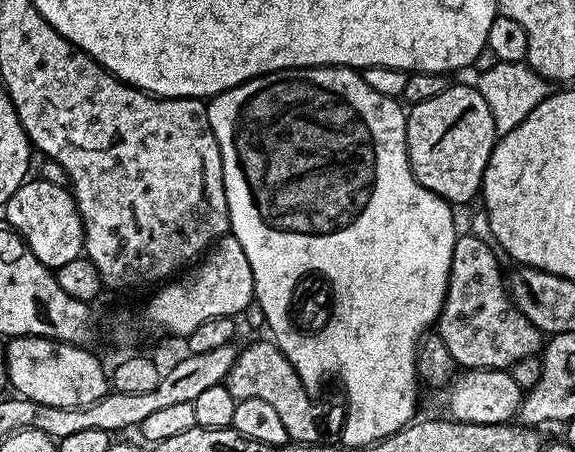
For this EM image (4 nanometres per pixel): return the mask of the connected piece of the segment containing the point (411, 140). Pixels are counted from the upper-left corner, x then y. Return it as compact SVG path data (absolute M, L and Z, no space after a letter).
M450 85L443 93L439 93L439 97L431 97L431 101L412 104L405 117L405 140L409 150L409 168L413 170L413 176L417 178L419 185L431 189L431 193L443 197L451 205L469 203L472 199L478 198L483 173L487 169L487 161L498 138L487 102L473 85L471 87Z

